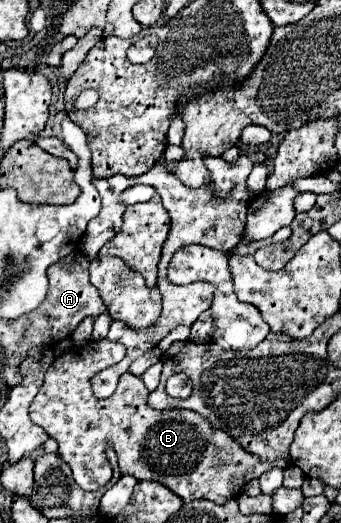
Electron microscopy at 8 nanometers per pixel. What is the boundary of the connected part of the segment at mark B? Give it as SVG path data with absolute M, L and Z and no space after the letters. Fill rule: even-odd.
M106 338L104 340L92 340L82 348L66 350L48 368L44 384L40 386L40 392L36 394L36 398L30 406L32 422L42 426L46 430L46 434L58 442L58 446L60 446L58 454L72 468L74 480L80 488L100 490L102 486L106 486L110 482L112 468L110 468L110 464L106 460L106 454L104 454L108 444L112 444L116 454L118 454L122 474L130 474L138 480L156 480L156 482L168 486L184 502L204 498L204 500L212 500L216 504L224 504L230 498L240 496L242 486L246 482L258 478L262 472L268 472L274 466L276 468L288 468L290 466L290 460L276 460L276 462L264 462L262 464L258 456L252 456L250 452L246 452L232 436L228 436L222 430L216 430L198 412L192 412L192 410L152 410L150 406L146 406L144 382L130 372L122 374L120 384L116 388L116 394L112 394L110 398L98 400L92 394L92 384L90 384L92 376L96 376L104 368L110 368L112 364L120 362L124 358L124 354L126 354L126 348L122 344L110 342Z

